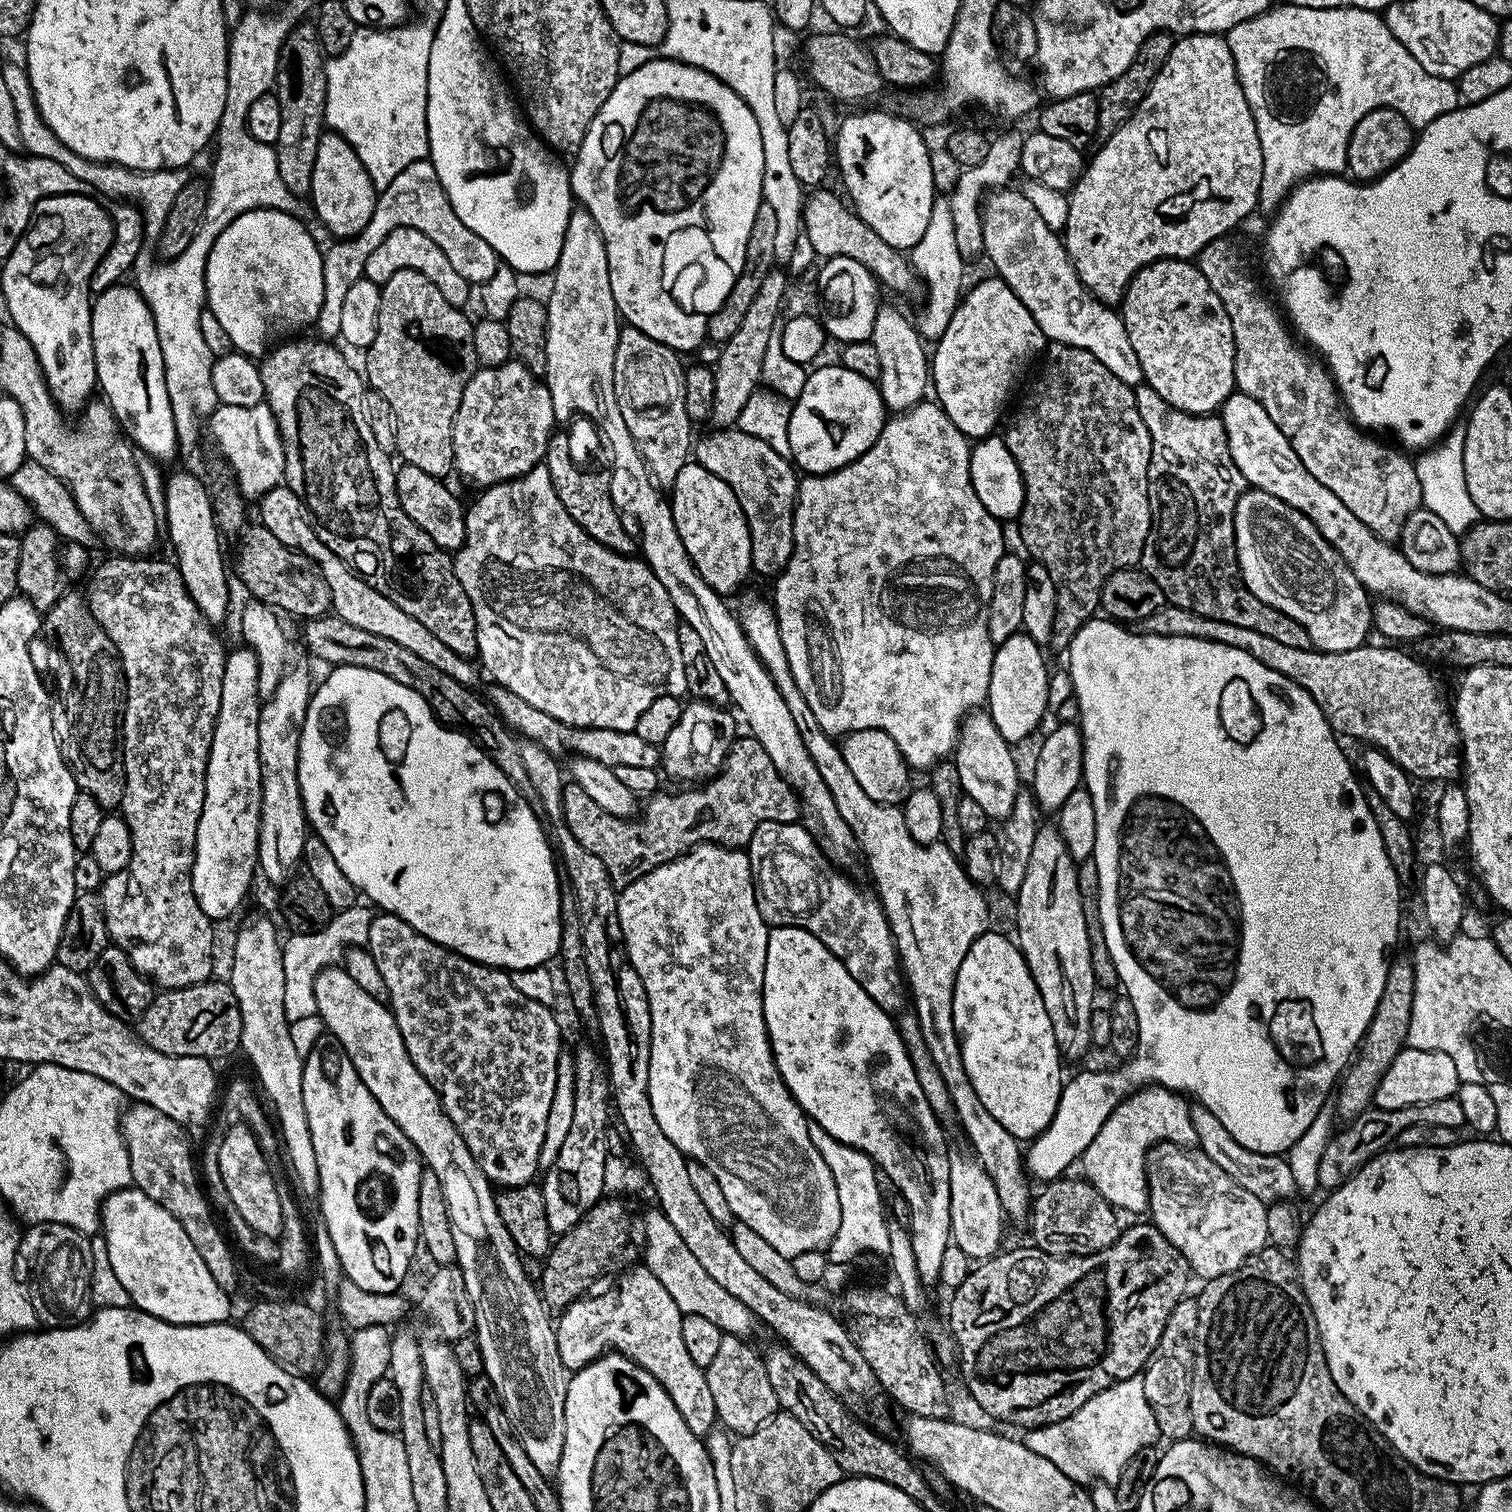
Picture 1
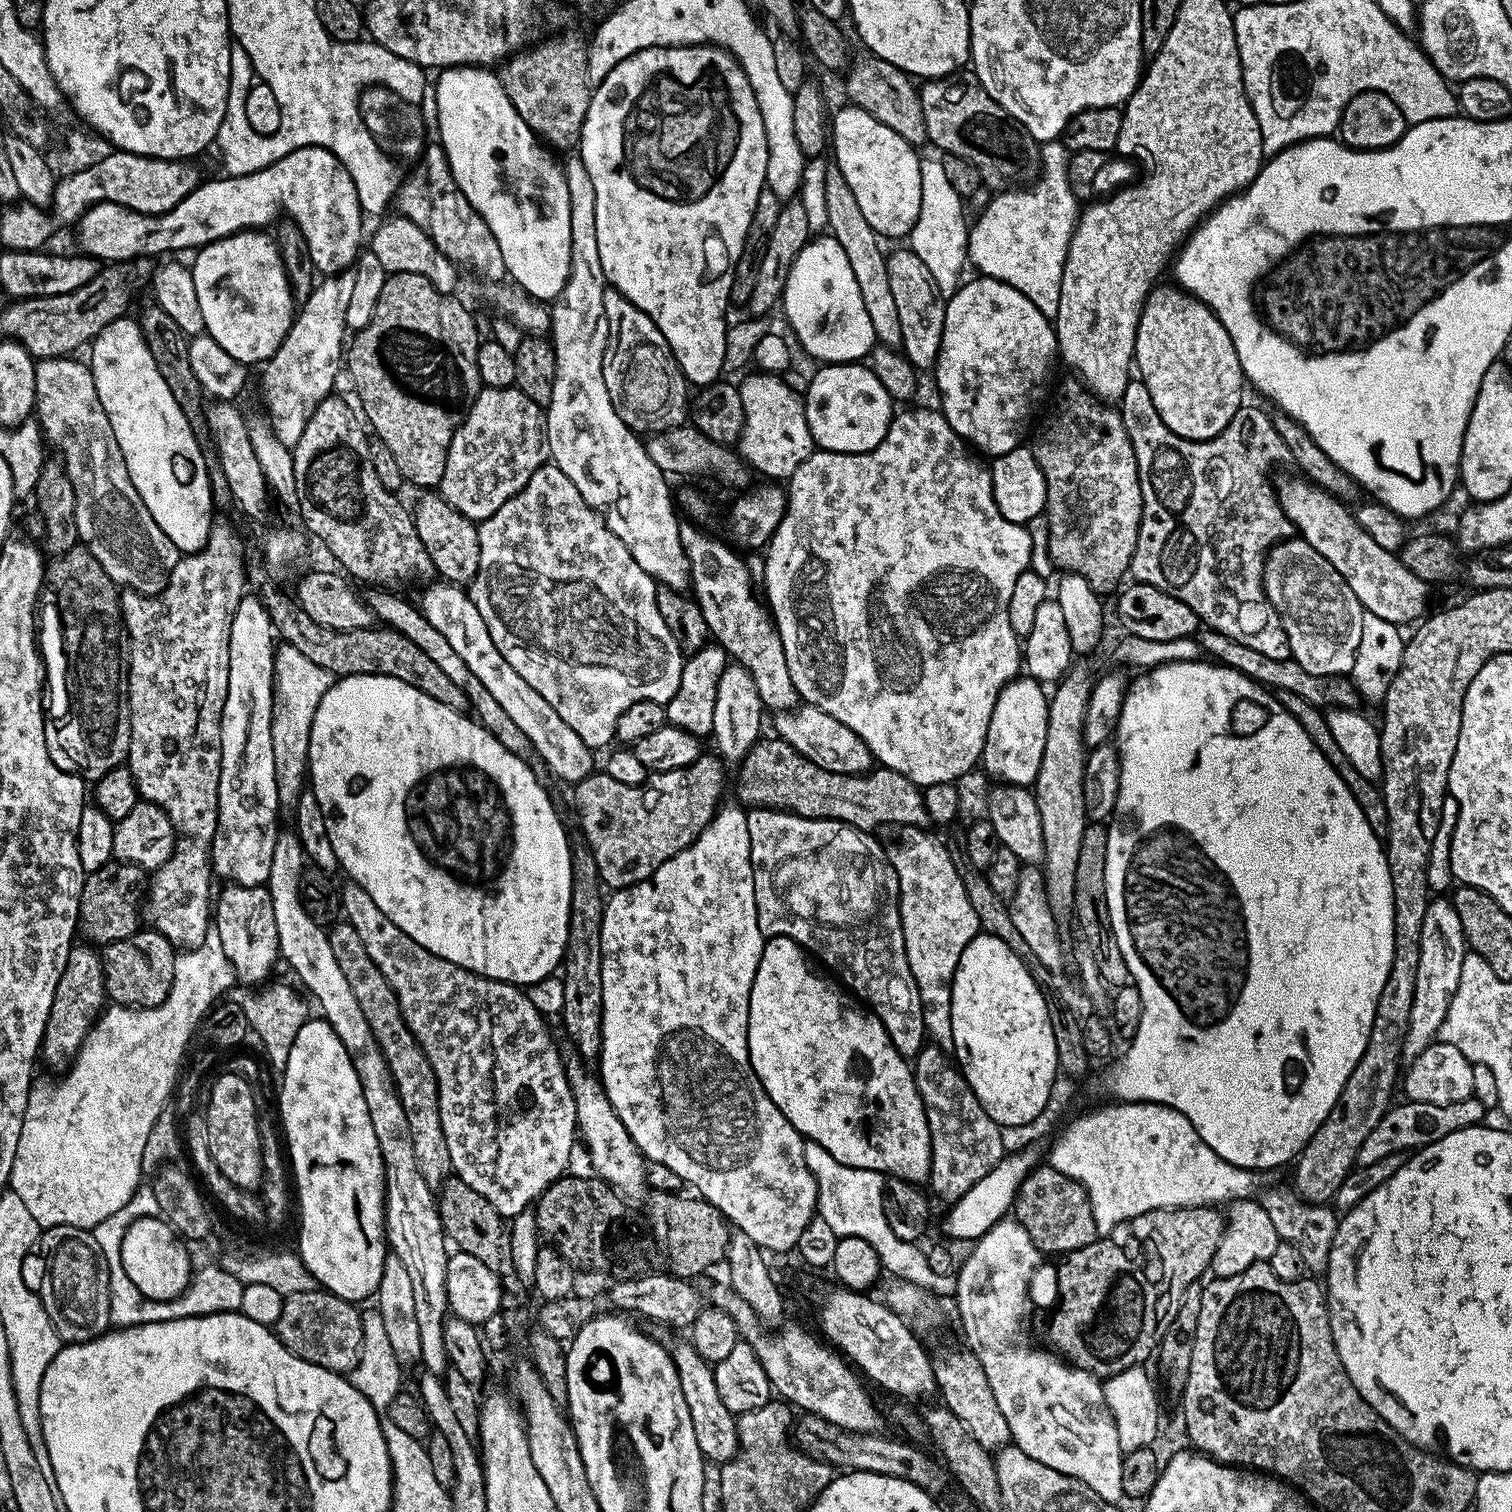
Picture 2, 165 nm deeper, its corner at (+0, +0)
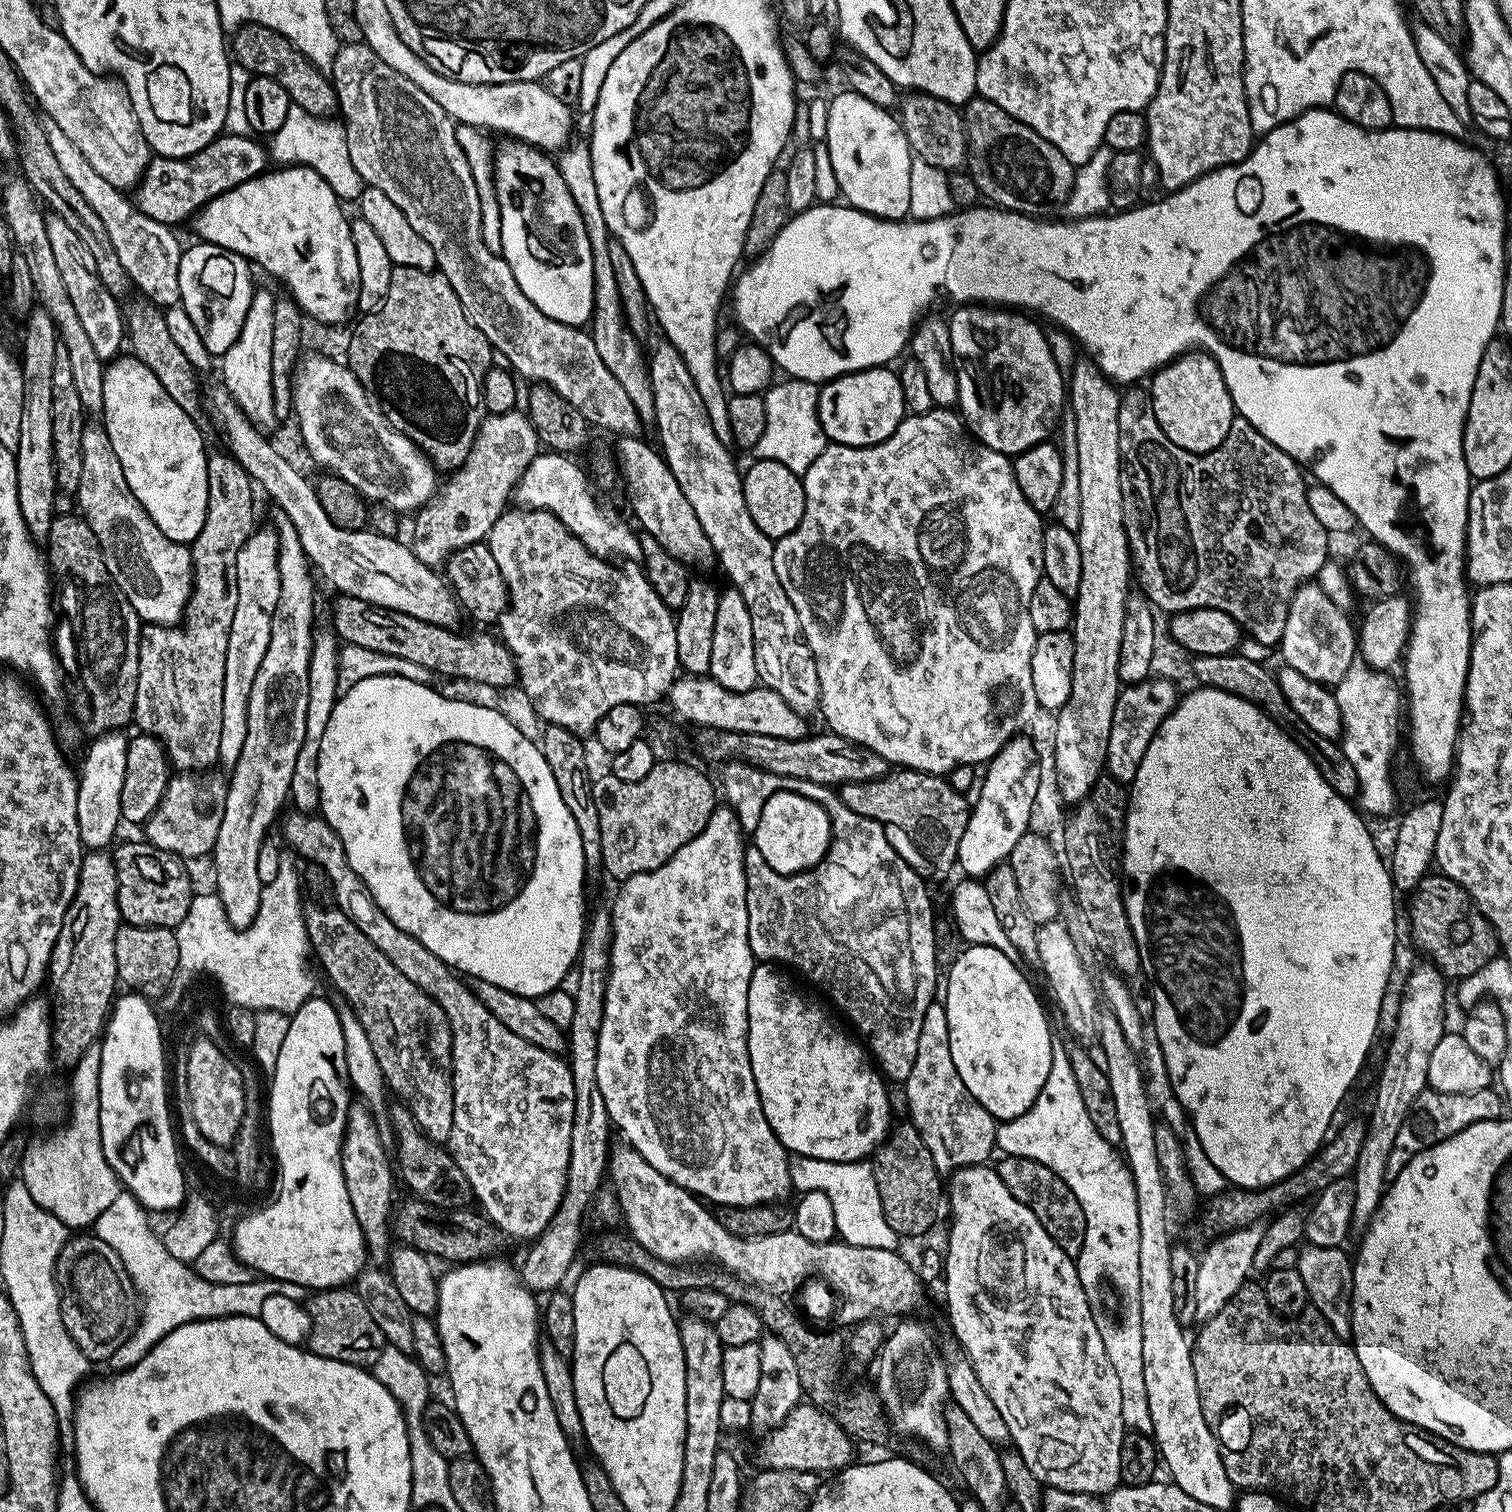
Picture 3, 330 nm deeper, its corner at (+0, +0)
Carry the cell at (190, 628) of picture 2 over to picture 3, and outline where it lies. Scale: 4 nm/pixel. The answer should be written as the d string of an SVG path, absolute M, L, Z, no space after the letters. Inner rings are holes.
M227 451L212 452L208 457L208 513L206 522L198 534L198 538L193 540L190 547L192 550L192 593L188 599L188 607L184 610L184 618L179 626L169 626L167 624L145 623L140 629L140 653L138 654L138 690L136 691L136 711L134 713L134 724L137 724L141 733L155 736L164 748L164 753L168 756L168 763L176 770L200 770L196 768L208 768L214 765L220 758L220 743L222 742L222 686L224 685L224 675L226 674L226 646L228 645L228 635L230 626L234 622L234 610L238 606L238 578L236 577L236 567L238 566L238 554L242 546L252 535L256 520L256 500L252 497L254 492L254 481L248 477L246 470Z

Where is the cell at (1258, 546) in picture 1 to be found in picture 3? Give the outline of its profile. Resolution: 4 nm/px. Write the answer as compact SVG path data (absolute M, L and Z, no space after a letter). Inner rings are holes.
M1316 582L1301 583L1292 596L1284 637L1278 645L1279 651L1284 651L1283 663L1316 683L1335 686L1358 658L1358 632L1348 617L1349 613L1336 606Z

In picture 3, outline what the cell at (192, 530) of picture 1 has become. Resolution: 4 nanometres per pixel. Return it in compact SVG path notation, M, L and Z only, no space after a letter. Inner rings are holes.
M121 354L104 369L102 382L102 398L104 410L102 423L110 438L110 446L114 446L114 454L118 454L118 462L122 462L122 474L126 474L126 482L138 498L138 502L150 514L150 518L170 538L179 544L191 545L198 538L208 513L208 457L204 452L204 436L195 424L193 417L170 394L166 394L166 386L154 378L150 366L146 366L131 354Z

